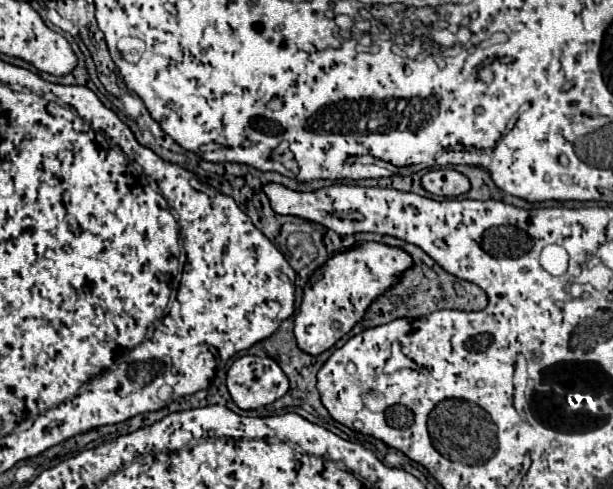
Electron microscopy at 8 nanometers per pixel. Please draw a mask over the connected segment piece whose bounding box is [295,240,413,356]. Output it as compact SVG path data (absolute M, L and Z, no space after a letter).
M359 240L351 248L335 252L315 274L315 282L305 288L299 314L295 316L295 338L299 350L319 356L347 336L365 316L367 308L399 282L399 276L413 266L411 254L403 248L381 242Z

